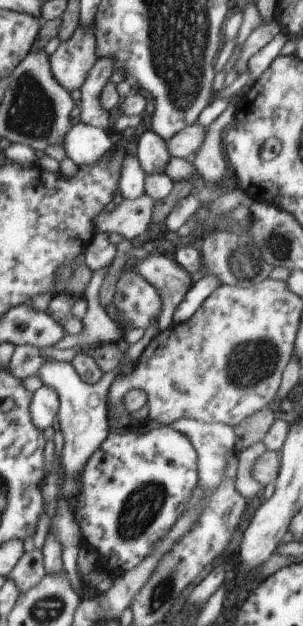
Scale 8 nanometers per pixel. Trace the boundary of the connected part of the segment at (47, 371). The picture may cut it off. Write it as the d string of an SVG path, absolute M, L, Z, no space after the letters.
M158 319L145 331L145 334L139 343L129 346L124 353L122 363L116 369L104 375L97 384L89 384L81 380L80 374L74 369L71 363L63 361L46 361L37 371L37 376L45 386L55 389L58 399L60 400L59 427L65 438L63 449L62 465L65 467L67 478L64 483L63 490L66 501L70 507L70 497L76 490L76 478L78 473L85 466L89 457L103 444L103 441L109 436L110 427L108 425L107 415L107 395L111 383L122 370L122 367L129 362L136 362L143 354L146 347L153 341L154 337L159 333Z

